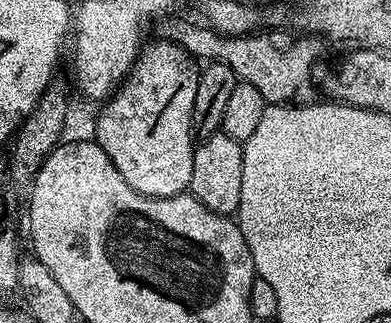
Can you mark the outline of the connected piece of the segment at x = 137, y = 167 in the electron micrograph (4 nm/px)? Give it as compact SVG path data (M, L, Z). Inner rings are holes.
M171 42L149 43L132 63L132 69L120 81L96 116L94 139L106 150L110 162L118 166L118 174L130 182L134 190L147 196L179 196L190 189L190 174L194 174L194 137L192 115L194 94L198 94L200 68L185 48Z

